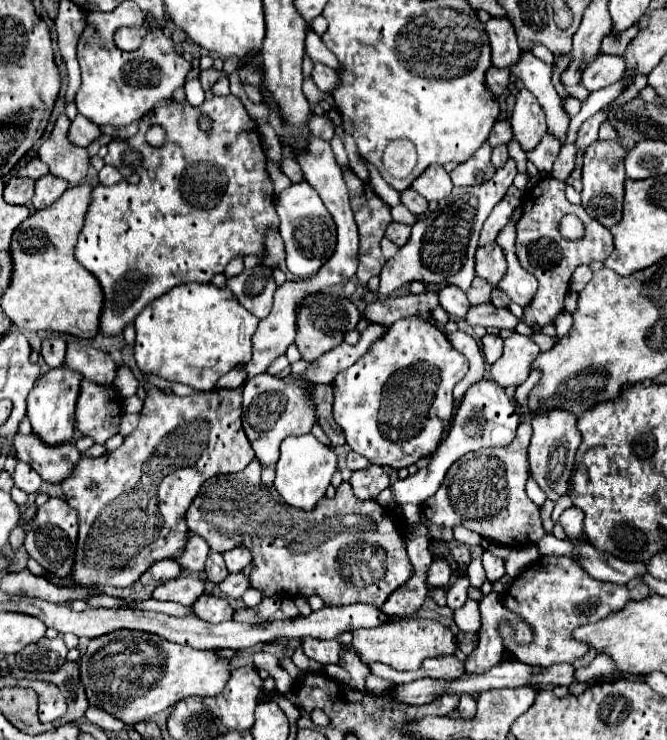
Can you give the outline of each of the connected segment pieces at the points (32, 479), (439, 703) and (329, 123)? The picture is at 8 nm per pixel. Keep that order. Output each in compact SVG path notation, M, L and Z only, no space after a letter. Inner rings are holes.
M18 461L16 471L14 471L12 477L14 477L16 487L22 489L22 491L28 493L28 495L36 495L36 493L40 491L40 487L42 487L40 475L38 475L28 463L24 463L24 461Z
M440 695L434 703L420 707L420 717L426 717L426 715L446 717L452 711L456 711L456 707L458 707L458 695Z
M314 115L310 121L308 121L308 127L310 127L310 131L316 135L316 137L322 137L322 139L326 139L326 141L330 141L332 137L334 137L334 129L336 129L336 125L334 125L334 121L330 119L330 117L320 117L320 115Z

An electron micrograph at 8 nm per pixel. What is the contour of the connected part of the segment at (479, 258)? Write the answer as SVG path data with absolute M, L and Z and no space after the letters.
M496 243L484 245L476 251L476 275L486 279L490 285L498 285L498 281L506 273L506 257Z

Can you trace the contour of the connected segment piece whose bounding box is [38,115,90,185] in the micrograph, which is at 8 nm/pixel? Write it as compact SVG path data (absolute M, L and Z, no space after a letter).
M60 115L50 137L42 143L38 157L50 167L50 173L62 177L70 185L80 185L88 175L88 153L84 147L76 147L68 141L70 119Z

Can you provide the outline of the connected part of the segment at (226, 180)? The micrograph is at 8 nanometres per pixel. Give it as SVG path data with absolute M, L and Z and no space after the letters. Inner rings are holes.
M214 97L200 107L192 107L188 101L160 101L160 105L152 109L152 117L140 121L136 137L108 143L104 161L122 165L122 181L110 187L94 187L92 205L76 243L76 259L98 277L104 291L104 309L100 317L102 335L122 333L124 325L132 323L152 299L176 285L192 281L210 283L210 279L216 273L224 273L226 265L236 257L266 257L266 233L270 229L278 231L280 217L276 217L274 185L266 171L266 153L262 149L258 125L238 97ZM200 115L212 119L212 133L204 133L198 127ZM152 123L166 129L166 143L160 149L150 147L144 139Z

